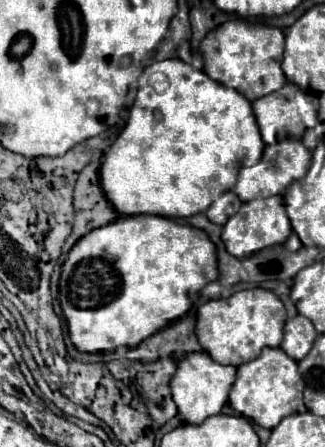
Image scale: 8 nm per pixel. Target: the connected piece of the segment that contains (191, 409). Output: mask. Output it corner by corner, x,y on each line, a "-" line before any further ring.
206,351
200,353
188,353
180,363
178,369
170,381
172,387
172,399
178,407
178,413
184,417
186,423
202,423
210,415
218,415
228,401
230,387
236,379
236,367
226,367
216,363

